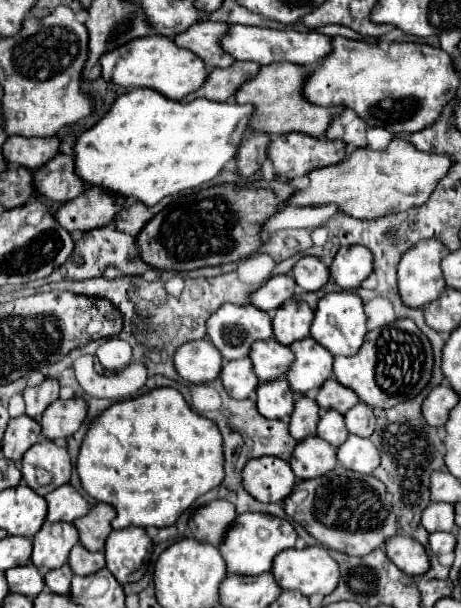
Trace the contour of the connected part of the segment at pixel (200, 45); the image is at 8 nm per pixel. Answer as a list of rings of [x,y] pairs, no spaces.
[[[200,20],[194,26],[190,26],[186,32],[178,34],[174,42],[182,48],[188,48],[196,52],[208,68],[226,68],[234,64],[234,56],[224,52],[222,48],[222,36],[228,32],[230,24],[224,22],[210,22]]]

